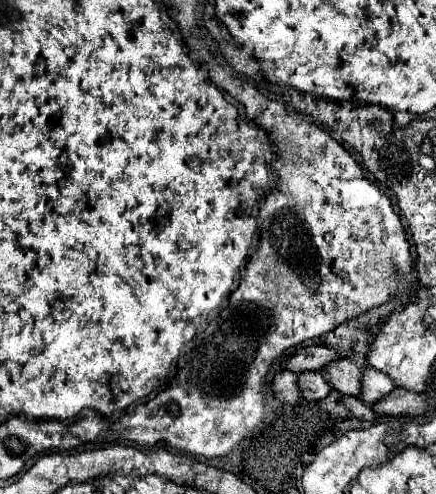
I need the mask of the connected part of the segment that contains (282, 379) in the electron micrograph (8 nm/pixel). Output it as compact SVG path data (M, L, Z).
M279 371L271 381L271 391L281 403L297 403L301 399L301 389L297 385L297 373Z

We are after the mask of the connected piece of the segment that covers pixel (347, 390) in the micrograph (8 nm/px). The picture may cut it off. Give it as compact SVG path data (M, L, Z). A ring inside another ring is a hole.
M335 359L321 371L331 387L343 395L357 397L361 391L361 369L349 359Z

